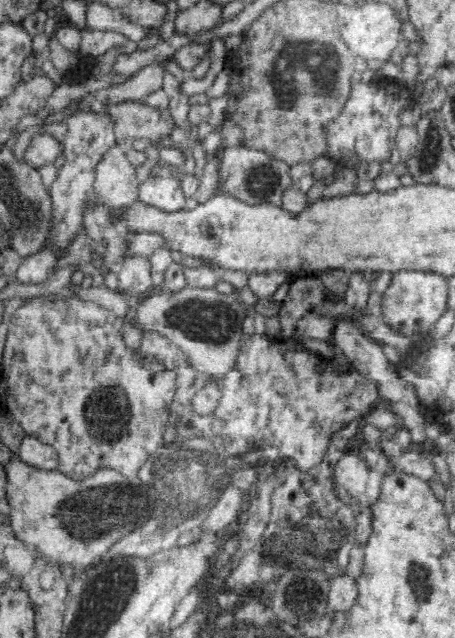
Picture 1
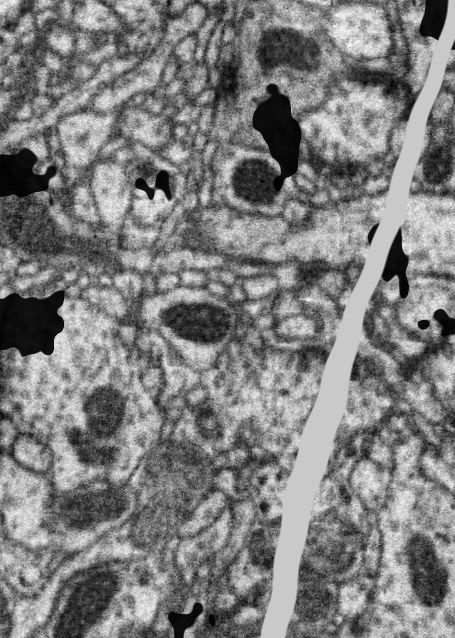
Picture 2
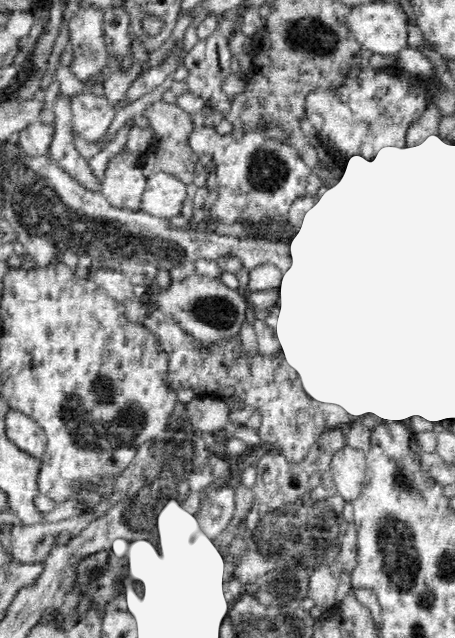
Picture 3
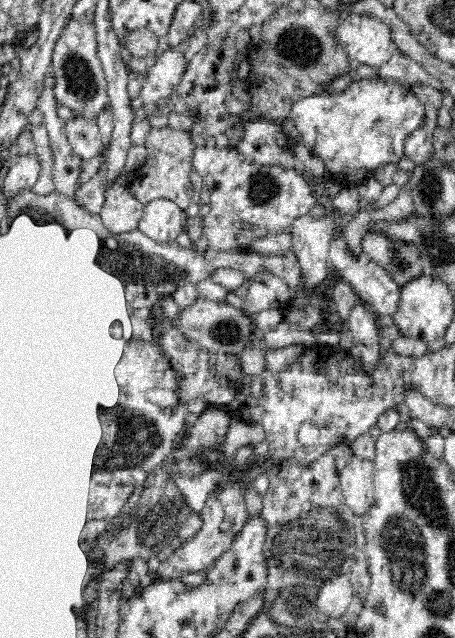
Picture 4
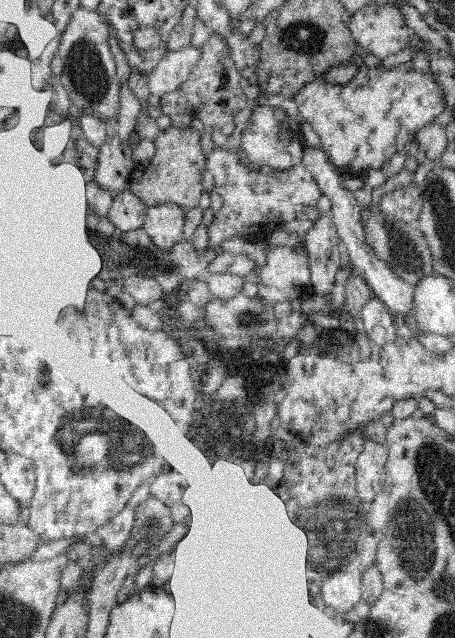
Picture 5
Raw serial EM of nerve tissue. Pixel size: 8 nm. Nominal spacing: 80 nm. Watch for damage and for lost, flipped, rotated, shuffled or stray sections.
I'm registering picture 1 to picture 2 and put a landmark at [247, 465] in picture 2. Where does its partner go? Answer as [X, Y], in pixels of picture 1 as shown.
[260, 468]

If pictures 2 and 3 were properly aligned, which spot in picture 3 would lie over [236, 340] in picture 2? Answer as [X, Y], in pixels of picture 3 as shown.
[244, 328]

